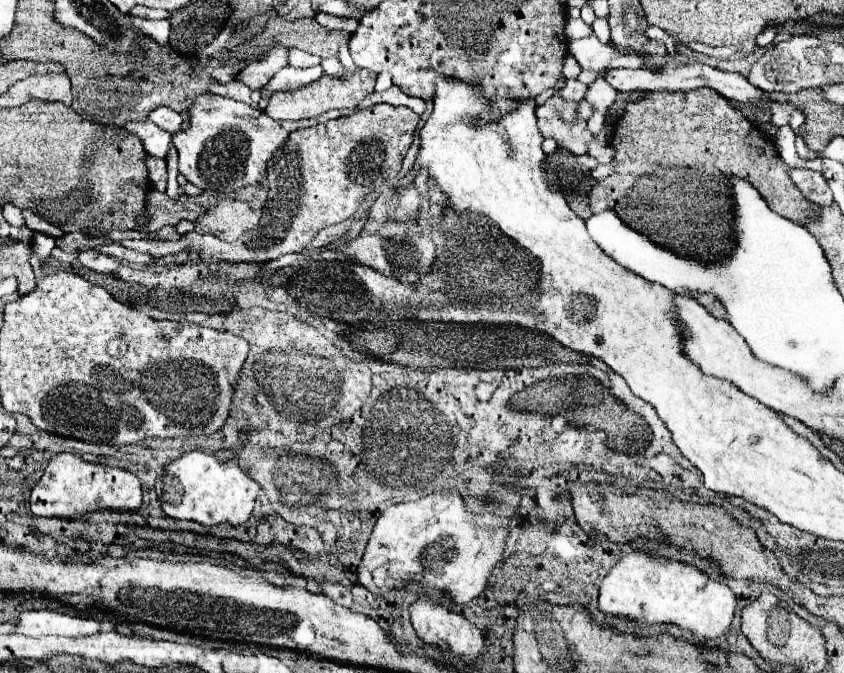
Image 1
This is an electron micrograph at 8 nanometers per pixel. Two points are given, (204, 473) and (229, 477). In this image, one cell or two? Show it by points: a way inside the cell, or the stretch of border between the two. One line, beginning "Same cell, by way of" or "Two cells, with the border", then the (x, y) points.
Same cell, by way of (216, 476)

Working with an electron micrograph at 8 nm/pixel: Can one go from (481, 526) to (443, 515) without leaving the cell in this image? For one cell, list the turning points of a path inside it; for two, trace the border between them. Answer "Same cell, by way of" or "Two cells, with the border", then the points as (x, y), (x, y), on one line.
Same cell, by way of (464, 518)

